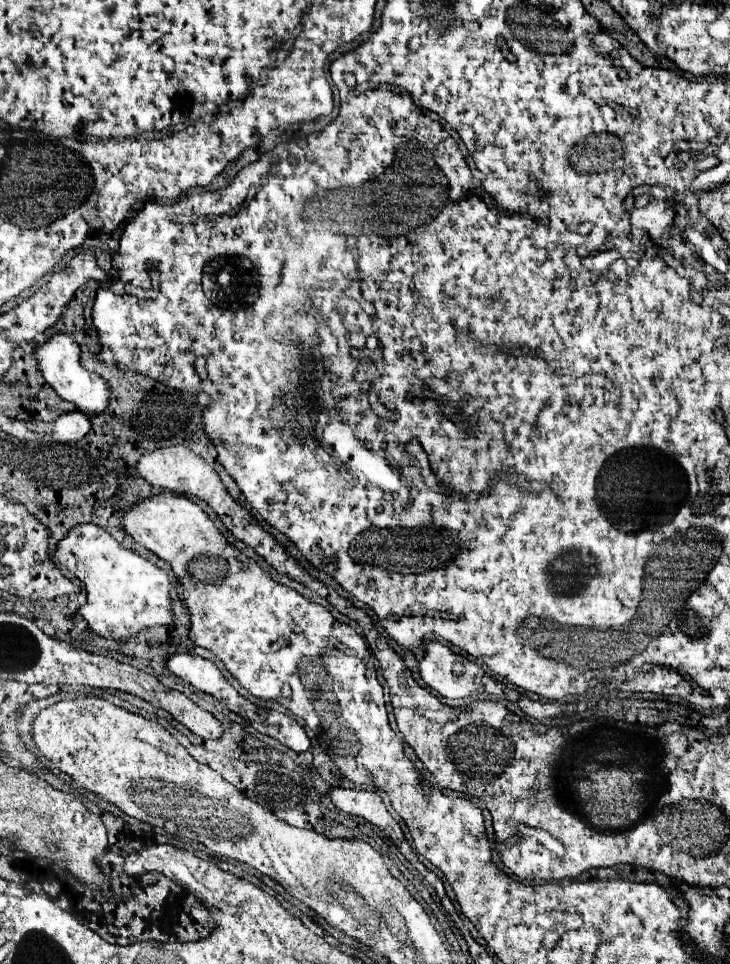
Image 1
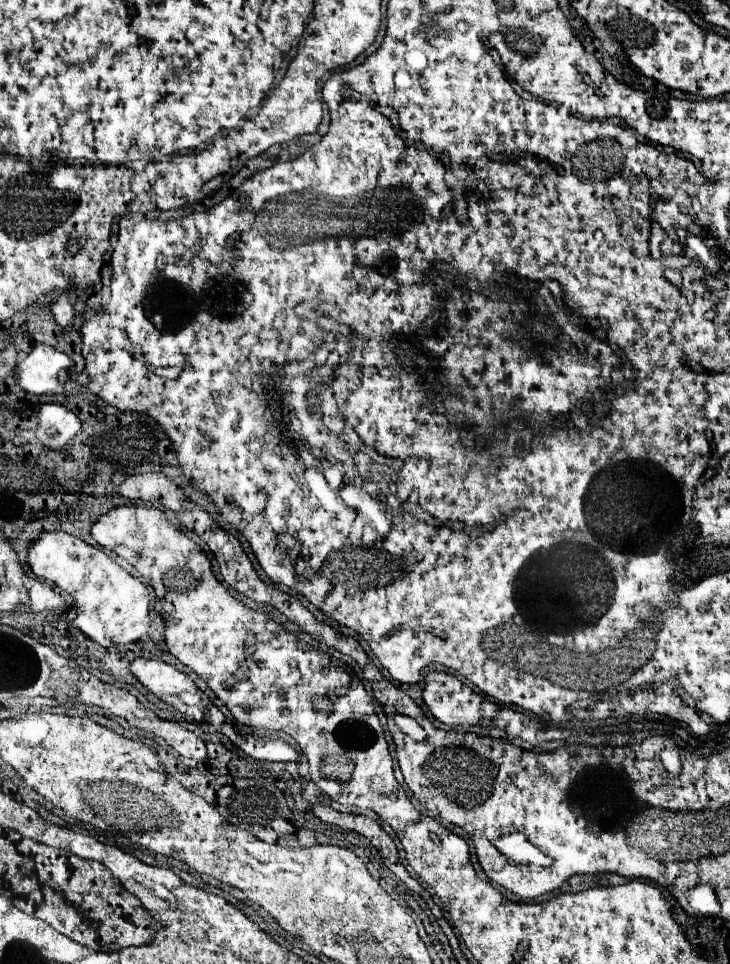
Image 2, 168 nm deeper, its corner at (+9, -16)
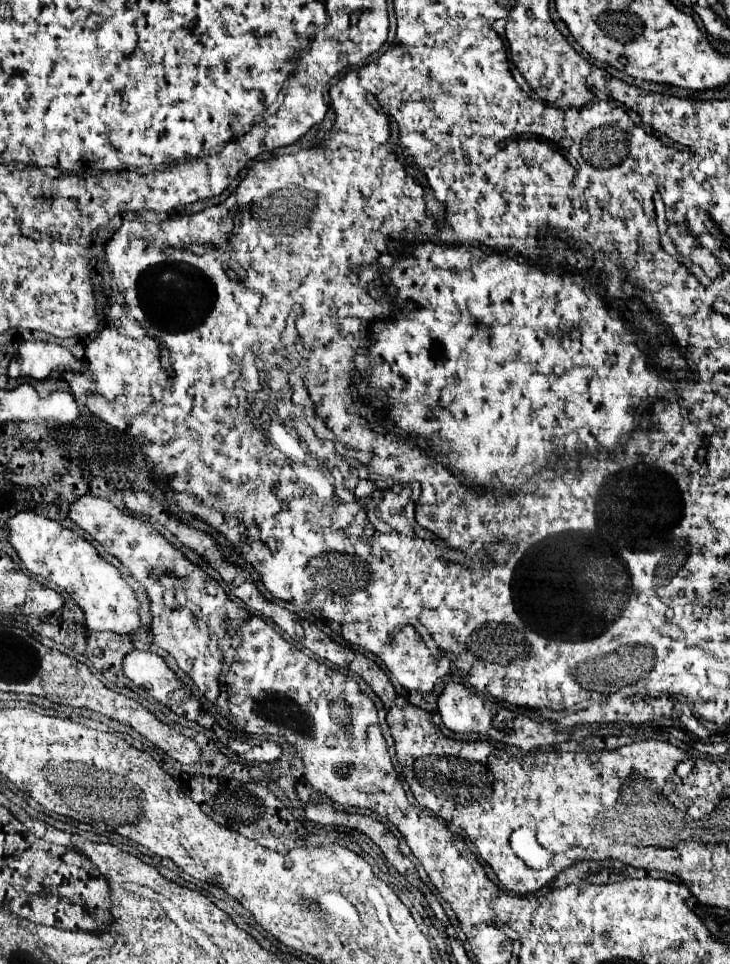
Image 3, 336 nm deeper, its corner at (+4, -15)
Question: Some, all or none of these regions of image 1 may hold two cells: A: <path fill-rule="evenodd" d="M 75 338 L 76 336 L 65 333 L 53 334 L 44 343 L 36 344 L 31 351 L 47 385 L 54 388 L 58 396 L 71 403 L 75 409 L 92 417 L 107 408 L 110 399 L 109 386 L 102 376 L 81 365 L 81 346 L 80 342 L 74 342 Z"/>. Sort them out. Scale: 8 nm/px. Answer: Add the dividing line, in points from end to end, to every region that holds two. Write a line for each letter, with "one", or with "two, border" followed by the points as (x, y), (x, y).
A: one

